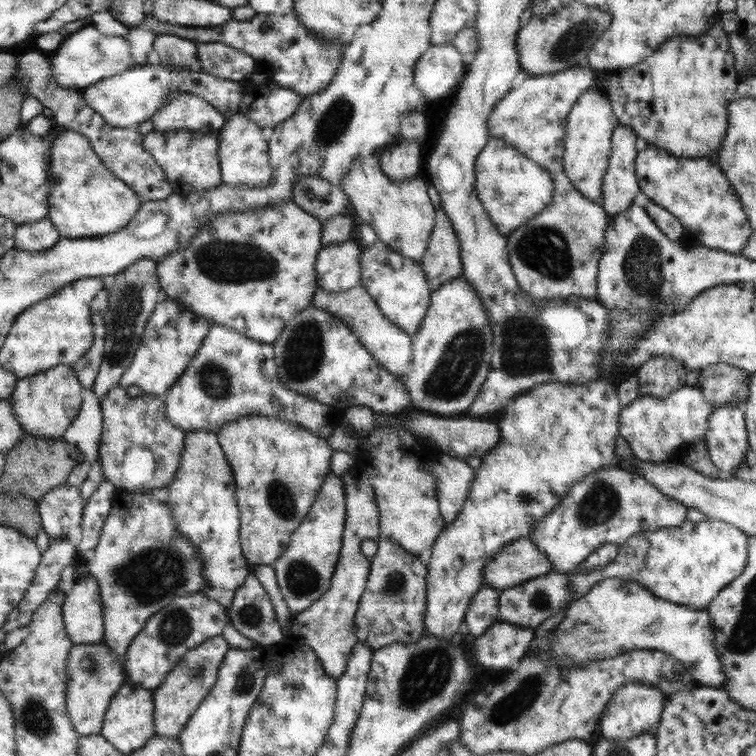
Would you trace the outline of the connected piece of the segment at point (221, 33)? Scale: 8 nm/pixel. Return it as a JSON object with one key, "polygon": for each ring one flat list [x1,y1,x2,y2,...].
{"polygon":[[294,12,284,15,256,13,251,20,231,19,216,27,162,25,153,18,153,13,146,14,145,22,136,28,148,29,154,34,176,35,195,42,221,42,236,50,243,50,256,61,255,70,258,73,266,74,268,80,293,90,302,98,324,90,340,73,340,62,346,62,342,53,348,46,340,48,338,44,324,44,316,40,308,28,300,25]]}

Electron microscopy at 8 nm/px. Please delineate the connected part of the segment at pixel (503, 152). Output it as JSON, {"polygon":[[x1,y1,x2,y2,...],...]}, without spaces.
{"polygon":[[489,137,486,146,476,157,474,176,476,196,502,237,507,238,534,215,542,212,554,197,554,184,550,174,499,138]]}

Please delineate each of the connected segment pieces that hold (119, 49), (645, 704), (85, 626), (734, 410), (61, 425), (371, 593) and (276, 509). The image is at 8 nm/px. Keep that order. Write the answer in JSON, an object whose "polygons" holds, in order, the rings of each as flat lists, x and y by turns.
{"polygons":[[[92,25,69,33,48,57,50,68,52,68,50,72,56,86,66,88,66,91,70,93,86,88,102,78,108,78,137,66,132,60,132,46,126,37,106,36]],[[638,680,624,681,610,698,599,721,602,736,606,740,629,740,638,734,654,730,660,721,666,697,664,691,650,683]],[[84,574,71,590,65,592,62,604,65,630,73,644,98,644,103,640,104,624,100,586]],[[724,404,708,415,707,451,714,466,736,476,738,465,750,455,743,405]],[[58,365,34,376,19,379,8,400,12,404,16,420,20,422,26,434,44,440,60,440,66,428,78,416,82,391,83,388,72,368]],[[384,536,378,538,377,544,377,552,371,558,367,585,355,614,358,642,369,646,372,651,394,642,418,642,425,634,427,599,427,566,421,563,419,556,406,552,394,540]],[[246,415,230,420,216,433,218,442,232,468,236,484,236,505,240,510,240,548,252,568,256,565,273,566,286,551,292,533,310,511,324,479,330,473,330,459,334,450,327,439,310,434,299,424,262,415]]]}

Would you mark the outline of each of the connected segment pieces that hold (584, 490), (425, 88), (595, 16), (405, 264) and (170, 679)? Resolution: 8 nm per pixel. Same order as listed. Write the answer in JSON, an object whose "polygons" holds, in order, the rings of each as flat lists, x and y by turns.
{"polygons":[[[617,463,598,469,572,485,557,508,538,521,528,537,550,560,552,571,570,573,599,546,622,544,640,531,683,526,686,514,688,507]],[[451,44,434,45,414,65,414,80,428,105,442,96,450,96,466,73,462,54]],[[582,2,568,4,566,10,546,19,532,16,527,26,517,34,518,64,528,76,544,76,560,70,585,64,587,54,594,42,610,26,611,18,600,8,590,8]],[[377,239,372,246,365,246,364,249,361,250,360,267,361,286,370,294,376,306,380,308,380,312,382,312,390,322,393,322,398,328,401,328,406,334,409,334,410,338,414,337,416,330,418,330,418,327,420,327,424,320,426,311,428,311,432,292,429,288,428,280,426,280,426,274,424,274,424,270,422,270,420,264,412,258,407,258,391,250,388,245]],[[222,636,206,639,196,648,188,650,166,675,162,684,153,691,153,724,155,735,159,738,178,739,184,725,197,710,204,698,216,684,218,670,224,654,228,652,229,644]]]}

